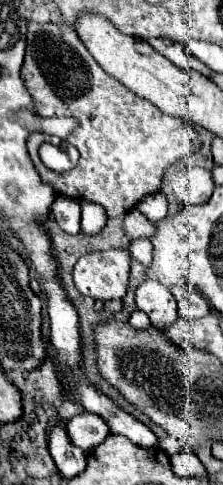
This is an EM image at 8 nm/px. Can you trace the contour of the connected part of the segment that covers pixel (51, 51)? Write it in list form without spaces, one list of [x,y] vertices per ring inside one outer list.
[[[54,23],[28,25],[22,81],[34,99],[38,115],[72,117],[80,123],[68,139],[70,145],[80,151],[80,163],[68,177],[58,177],[54,171],[46,169],[38,157],[42,143],[58,145],[62,139],[44,133],[30,135],[28,155],[40,179],[52,185],[58,195],[104,207],[108,217],[126,215],[142,197],[156,193],[156,183],[162,179],[164,171],[200,149],[202,141],[190,123],[160,113],[148,99],[138,97],[120,81],[112,79],[100,69],[72,27]]]

